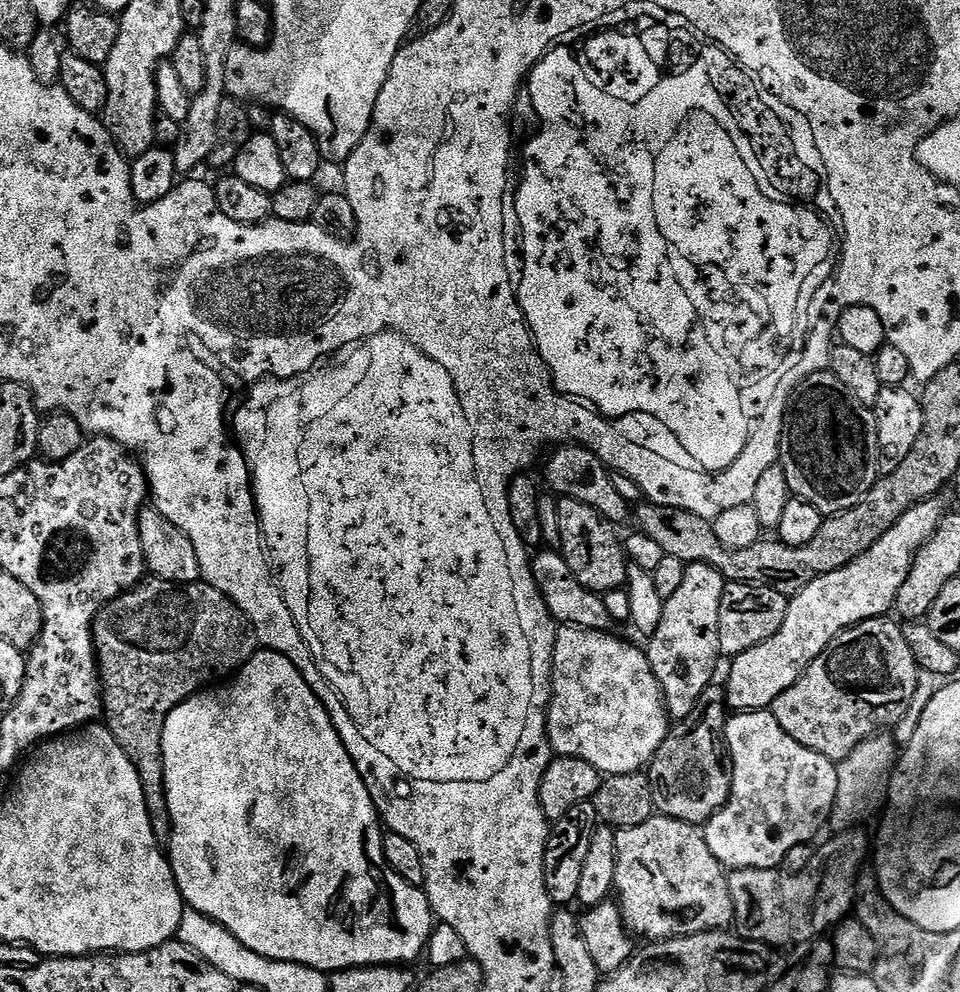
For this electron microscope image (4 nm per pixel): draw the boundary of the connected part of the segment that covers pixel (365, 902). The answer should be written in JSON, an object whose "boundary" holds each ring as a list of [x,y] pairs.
{"boundary":[[[257,650],[227,682],[205,687],[188,696],[166,718],[161,736],[165,798],[169,822],[172,823],[166,855],[185,905],[218,921],[223,928],[230,930],[230,934],[234,934],[234,938],[238,938],[238,942],[242,942],[242,946],[246,946],[246,950],[254,950],[254,954],[262,954],[262,958],[294,962],[325,974],[352,967],[404,966],[408,964],[407,960],[416,960],[419,956],[421,959],[434,927],[434,913],[428,904],[428,895],[413,884],[405,884],[384,863],[381,821],[343,746],[331,714],[314,694],[306,678],[302,678],[298,666],[294,666],[290,658],[267,650]]]}

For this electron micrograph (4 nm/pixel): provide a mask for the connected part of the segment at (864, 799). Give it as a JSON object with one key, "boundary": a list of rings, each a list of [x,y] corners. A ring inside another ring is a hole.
{"boundary":[[[873,734],[865,737],[860,744],[850,750],[848,756],[836,764],[838,774],[838,788],[836,803],[830,809],[832,824],[836,830],[848,830],[859,820],[864,820],[876,807],[885,803],[888,795],[888,785],[898,759],[898,744],[888,736]]]}

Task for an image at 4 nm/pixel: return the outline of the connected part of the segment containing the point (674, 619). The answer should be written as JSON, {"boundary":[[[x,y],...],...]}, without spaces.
{"boundary":[[[689,564],[674,594],[663,601],[661,621],[646,644],[650,670],[660,683],[666,711],[673,721],[685,720],[696,699],[713,683],[711,672],[720,652],[720,606],[726,581],[709,564]]]}

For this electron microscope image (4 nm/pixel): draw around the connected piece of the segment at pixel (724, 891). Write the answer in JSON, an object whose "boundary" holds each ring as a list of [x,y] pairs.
{"boundary":[[[653,814],[636,826],[619,829],[614,837],[614,900],[623,927],[633,937],[645,936],[648,942],[670,940],[691,932],[724,930],[733,923],[726,869],[710,854],[697,825]]]}

